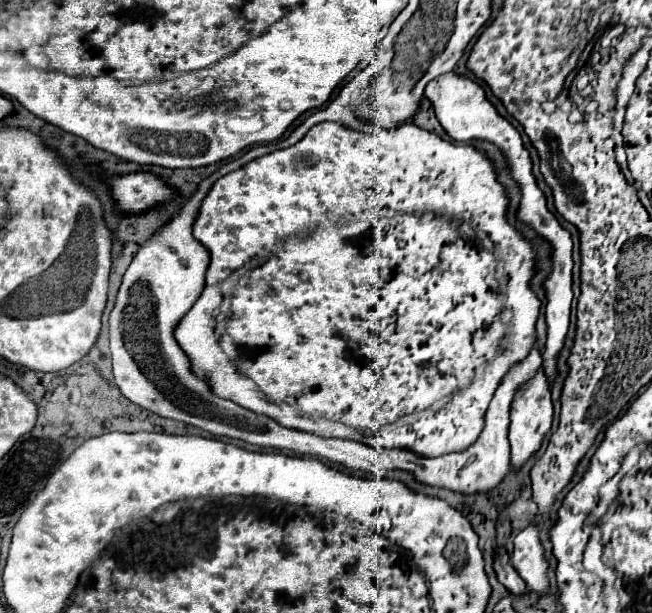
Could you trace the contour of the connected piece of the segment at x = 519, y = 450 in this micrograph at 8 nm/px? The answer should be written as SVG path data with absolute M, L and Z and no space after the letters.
M543 368L537 370L537 374L527 380L525 384L519 386L519 390L515 392L513 404L511 404L511 424L509 424L509 442L511 442L511 462L515 468L519 468L529 456L533 456L539 446L543 436L549 432L551 428L551 420L553 420L553 406L551 406L551 388L547 382L547 376L543 372Z

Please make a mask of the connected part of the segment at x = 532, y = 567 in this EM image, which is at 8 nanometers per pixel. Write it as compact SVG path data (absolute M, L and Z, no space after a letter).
M537 522L525 528L513 540L515 548L511 554L511 564L519 572L519 576L539 594L547 590L547 562L543 560L543 548L539 544Z

